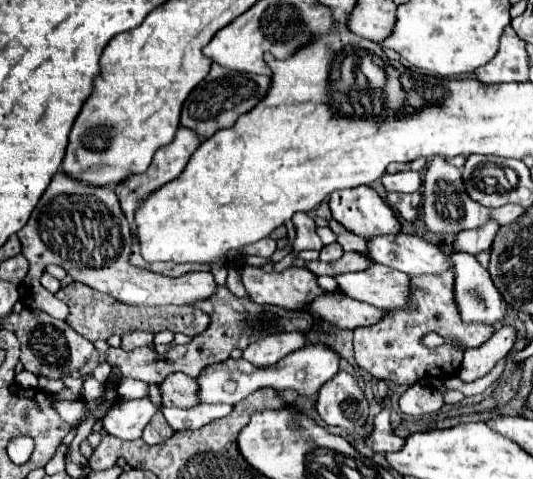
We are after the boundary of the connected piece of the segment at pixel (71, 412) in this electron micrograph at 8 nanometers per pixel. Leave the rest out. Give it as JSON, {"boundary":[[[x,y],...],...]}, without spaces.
{"boundary":[[[77,401],[77,403],[55,403],[55,409],[59,409],[59,415],[63,415],[63,419],[67,419],[67,423],[71,423],[71,431],[63,440],[66,445],[69,445],[76,435],[79,419],[83,417],[85,403],[83,401]]]}

